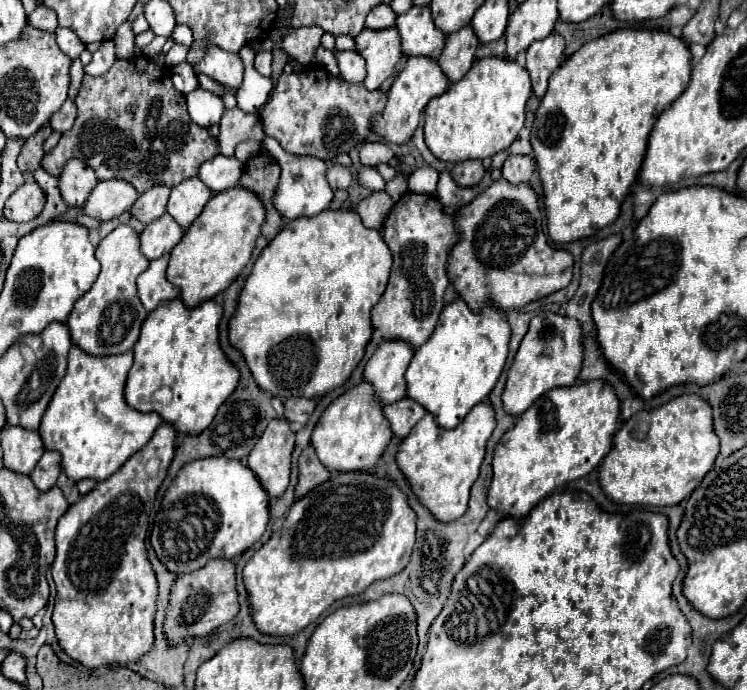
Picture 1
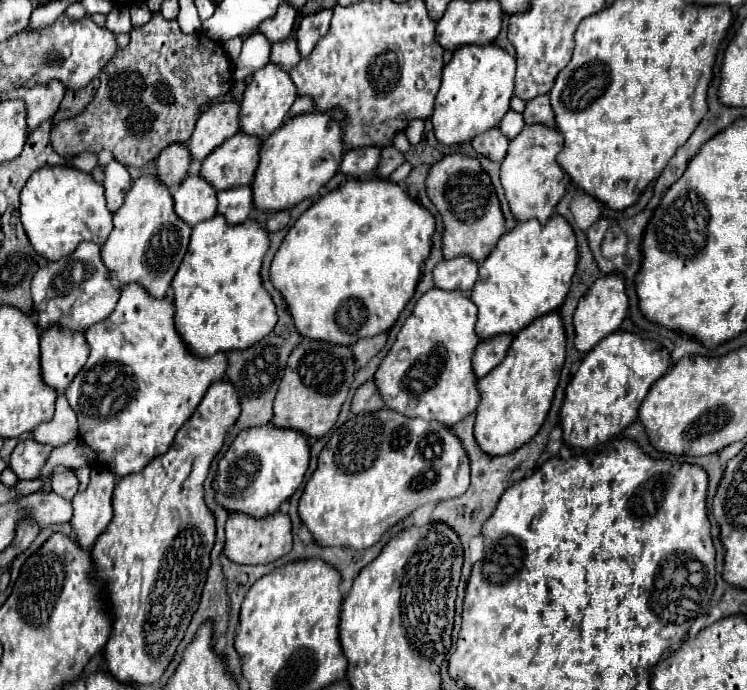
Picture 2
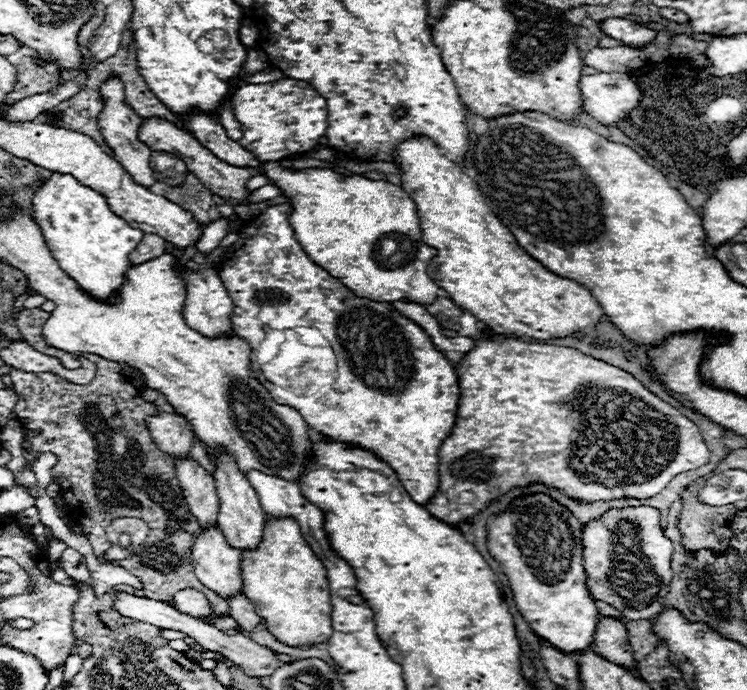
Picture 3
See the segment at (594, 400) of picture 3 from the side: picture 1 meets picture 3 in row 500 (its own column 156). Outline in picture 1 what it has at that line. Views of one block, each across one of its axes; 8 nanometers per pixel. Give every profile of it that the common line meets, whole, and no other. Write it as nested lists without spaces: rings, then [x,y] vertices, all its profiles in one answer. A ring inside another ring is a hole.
[[[160,424],[150,442],[136,452],[116,474],[98,482],[98,486],[74,502],[56,526],[56,558],[52,562],[52,578],[56,584],[56,604],[52,624],[58,646],[72,658],[88,668],[102,664],[134,662],[144,656],[152,638],[152,618],[156,608],[158,582],[146,558],[144,538],[148,530],[148,514],[152,510],[156,490],[162,484],[166,470],[172,462],[176,432],[168,424]]]

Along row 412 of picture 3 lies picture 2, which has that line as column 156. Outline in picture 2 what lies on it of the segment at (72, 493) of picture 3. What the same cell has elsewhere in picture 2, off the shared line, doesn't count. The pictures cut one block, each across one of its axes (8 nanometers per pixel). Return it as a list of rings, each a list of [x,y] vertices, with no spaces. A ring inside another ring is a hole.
[[[154,14],[152,20],[130,32],[130,42],[126,48],[120,48],[114,58],[100,72],[100,86],[96,96],[86,106],[86,110],[70,120],[62,120],[52,126],[52,146],[64,158],[74,158],[82,152],[110,150],[118,162],[124,166],[142,168],[146,162],[154,160],[160,150],[168,144],[186,144],[192,134],[192,126],[200,116],[204,104],[214,98],[222,98],[232,88],[232,64],[224,46],[212,42],[206,34],[184,34],[176,20],[166,20],[160,14]]]

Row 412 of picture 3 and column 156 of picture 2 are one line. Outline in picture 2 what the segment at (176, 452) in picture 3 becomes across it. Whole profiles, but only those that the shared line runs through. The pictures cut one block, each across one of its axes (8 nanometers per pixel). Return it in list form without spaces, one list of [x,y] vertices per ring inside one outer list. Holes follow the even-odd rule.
[[[180,144],[166,146],[156,158],[156,168],[158,168],[156,176],[162,184],[166,184],[168,188],[174,188],[186,178],[186,170],[190,162],[192,158],[186,146],[180,146]]]

